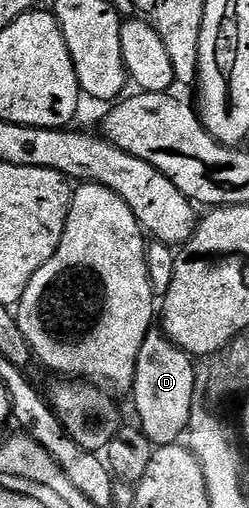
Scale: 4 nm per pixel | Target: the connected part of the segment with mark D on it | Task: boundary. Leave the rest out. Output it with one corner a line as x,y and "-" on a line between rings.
153,330
138,350
136,379
130,395
136,403
138,427
153,445
175,444
187,433
192,405
197,403
196,368
193,357
183,352
163,331

